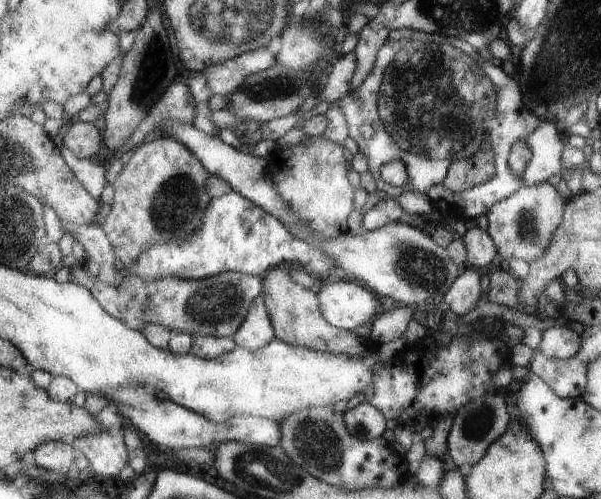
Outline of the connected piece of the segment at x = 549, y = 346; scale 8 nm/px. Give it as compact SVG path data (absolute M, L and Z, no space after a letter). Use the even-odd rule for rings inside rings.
M554 323L540 333L538 351L553 358L572 357L580 347L578 330L568 329L566 326Z

